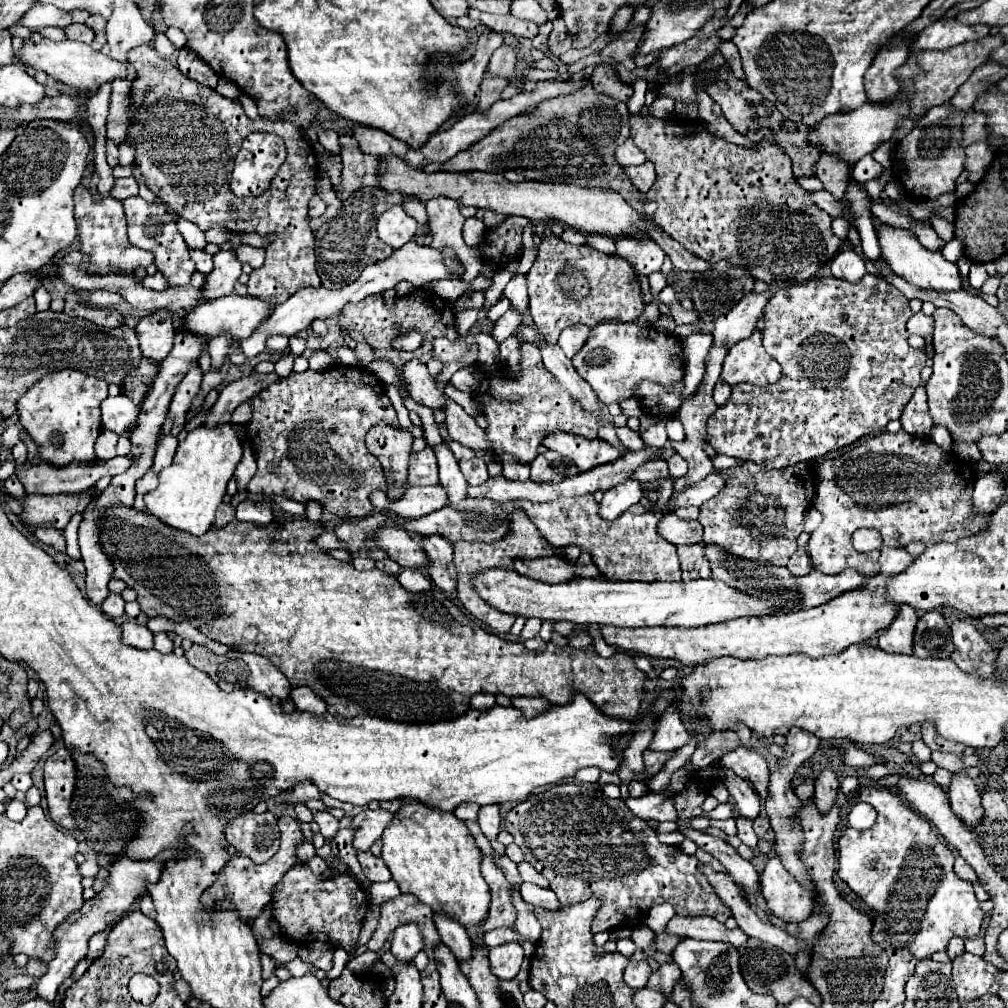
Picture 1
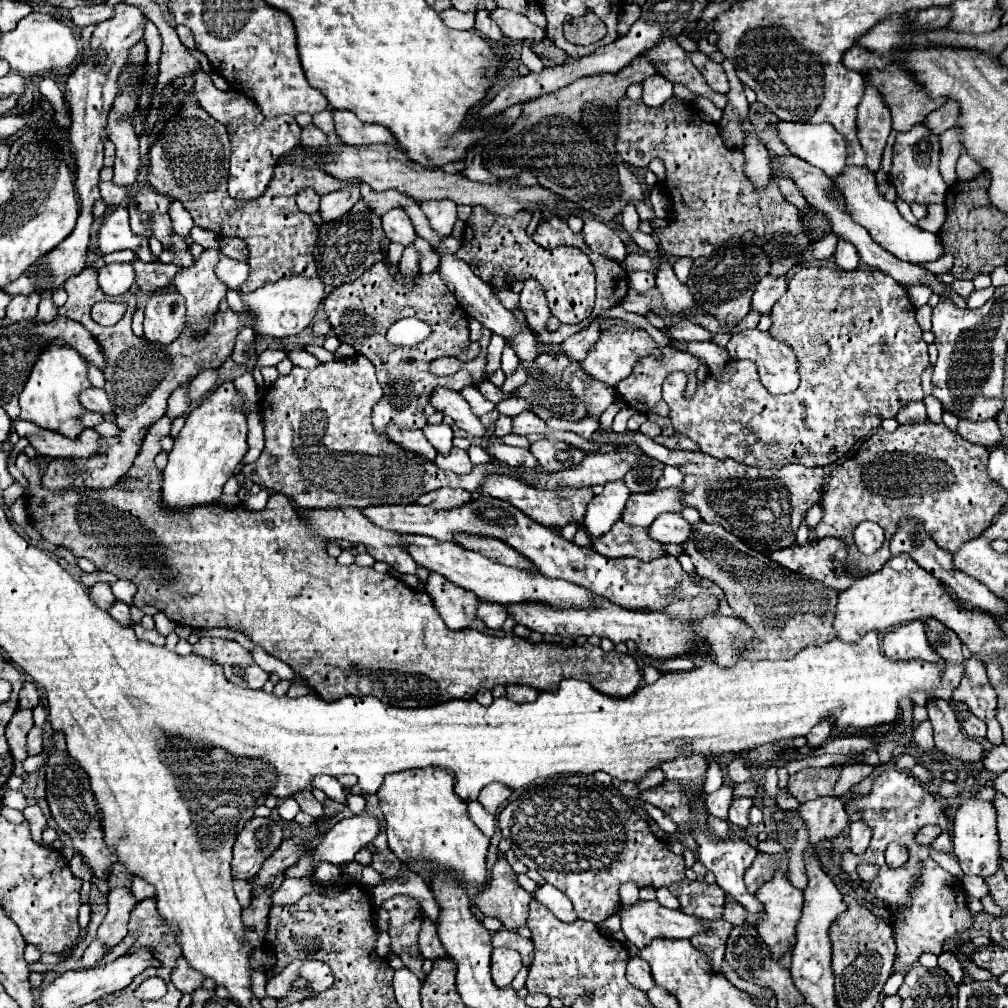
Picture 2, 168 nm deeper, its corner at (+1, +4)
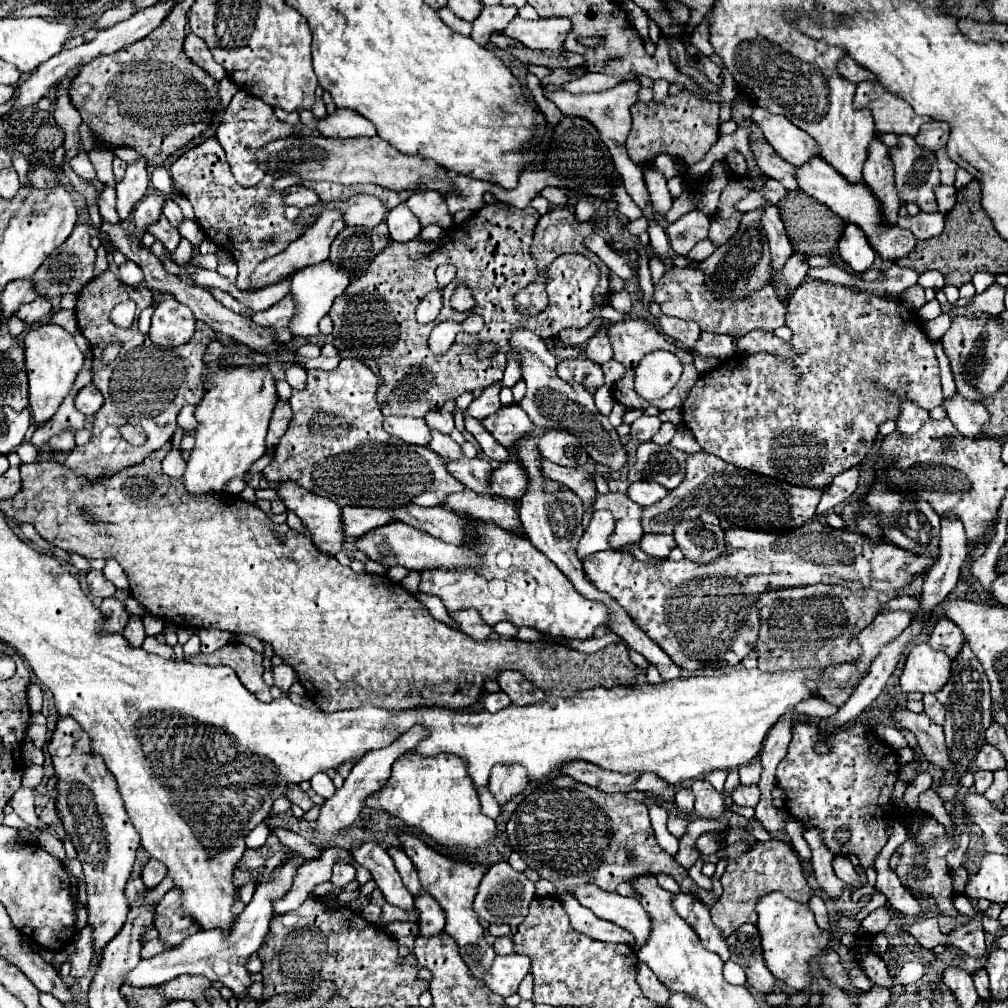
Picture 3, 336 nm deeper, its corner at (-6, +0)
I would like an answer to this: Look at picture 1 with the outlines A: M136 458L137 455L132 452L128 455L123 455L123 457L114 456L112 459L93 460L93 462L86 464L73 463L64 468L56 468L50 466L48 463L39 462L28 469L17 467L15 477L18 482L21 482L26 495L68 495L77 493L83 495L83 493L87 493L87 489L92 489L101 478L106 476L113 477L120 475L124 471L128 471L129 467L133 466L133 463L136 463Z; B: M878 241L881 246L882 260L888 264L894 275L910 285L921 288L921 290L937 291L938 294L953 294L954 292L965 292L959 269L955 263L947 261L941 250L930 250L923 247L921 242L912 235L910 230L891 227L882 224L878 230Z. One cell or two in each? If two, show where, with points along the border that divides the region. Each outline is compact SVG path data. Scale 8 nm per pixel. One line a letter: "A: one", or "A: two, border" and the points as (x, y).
A: one
B: one

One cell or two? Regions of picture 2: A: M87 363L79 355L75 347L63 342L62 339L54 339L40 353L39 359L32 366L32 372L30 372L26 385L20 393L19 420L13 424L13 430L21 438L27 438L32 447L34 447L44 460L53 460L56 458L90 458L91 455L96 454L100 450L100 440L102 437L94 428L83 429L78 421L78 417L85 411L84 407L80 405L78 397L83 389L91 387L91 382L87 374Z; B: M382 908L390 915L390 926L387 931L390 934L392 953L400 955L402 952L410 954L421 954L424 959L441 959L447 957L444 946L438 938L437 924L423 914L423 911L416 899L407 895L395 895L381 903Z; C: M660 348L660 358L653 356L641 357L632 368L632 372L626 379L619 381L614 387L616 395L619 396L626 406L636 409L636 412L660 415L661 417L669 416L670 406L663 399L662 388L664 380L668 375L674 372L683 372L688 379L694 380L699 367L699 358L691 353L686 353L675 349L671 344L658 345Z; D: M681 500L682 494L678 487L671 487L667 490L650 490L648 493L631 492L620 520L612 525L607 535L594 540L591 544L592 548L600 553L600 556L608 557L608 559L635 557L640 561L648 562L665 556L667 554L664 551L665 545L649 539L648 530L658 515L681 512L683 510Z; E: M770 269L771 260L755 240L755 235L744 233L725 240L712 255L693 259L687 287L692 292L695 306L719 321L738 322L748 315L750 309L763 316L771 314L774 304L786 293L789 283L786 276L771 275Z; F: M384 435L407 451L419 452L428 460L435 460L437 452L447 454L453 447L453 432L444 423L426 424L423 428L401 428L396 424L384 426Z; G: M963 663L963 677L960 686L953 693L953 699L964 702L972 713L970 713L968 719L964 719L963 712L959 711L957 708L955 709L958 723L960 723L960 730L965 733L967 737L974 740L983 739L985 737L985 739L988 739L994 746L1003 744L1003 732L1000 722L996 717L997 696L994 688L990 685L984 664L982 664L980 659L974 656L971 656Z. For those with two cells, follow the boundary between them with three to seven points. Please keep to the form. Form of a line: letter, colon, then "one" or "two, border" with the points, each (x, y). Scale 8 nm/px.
A: two, border (19, 420), (31, 421), (43, 428), (49, 428), (70, 438), (75, 438), (83, 429)
B: two, border (425, 916), (420, 923), (416, 940), (416, 947), (419, 953)
C: one
D: two, border (620, 520), (629, 525), (646, 526), (648, 528)
E: two, border (768, 271), (755, 285), (751, 297), (751, 308)
F: two, border (422, 428), (421, 431), (424, 437), (435, 448), (436, 452)
G: two, border (972, 714), (975, 714), (984, 723), (986, 728), (985, 736)

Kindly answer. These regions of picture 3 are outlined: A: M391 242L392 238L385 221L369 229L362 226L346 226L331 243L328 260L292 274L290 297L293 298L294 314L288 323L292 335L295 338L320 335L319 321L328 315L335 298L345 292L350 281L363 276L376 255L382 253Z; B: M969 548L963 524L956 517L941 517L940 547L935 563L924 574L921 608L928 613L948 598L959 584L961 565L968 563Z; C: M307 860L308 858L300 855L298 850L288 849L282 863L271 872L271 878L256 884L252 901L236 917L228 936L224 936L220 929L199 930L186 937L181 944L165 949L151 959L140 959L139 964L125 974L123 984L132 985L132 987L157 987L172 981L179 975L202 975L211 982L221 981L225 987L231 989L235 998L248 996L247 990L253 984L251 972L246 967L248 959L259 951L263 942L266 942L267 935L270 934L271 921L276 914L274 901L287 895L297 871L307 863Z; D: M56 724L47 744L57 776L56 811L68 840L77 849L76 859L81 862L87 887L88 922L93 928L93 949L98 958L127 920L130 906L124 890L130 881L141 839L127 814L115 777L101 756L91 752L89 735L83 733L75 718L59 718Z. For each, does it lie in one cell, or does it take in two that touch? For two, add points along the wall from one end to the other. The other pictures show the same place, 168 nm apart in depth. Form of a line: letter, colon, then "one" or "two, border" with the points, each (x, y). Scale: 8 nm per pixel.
A: two, border (327, 260), (340, 267), (351, 280)
B: one
C: one
D: one

